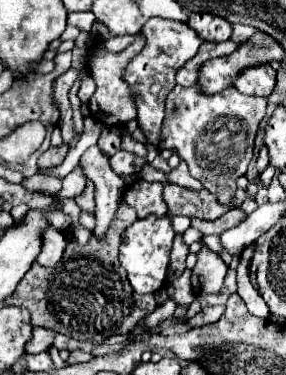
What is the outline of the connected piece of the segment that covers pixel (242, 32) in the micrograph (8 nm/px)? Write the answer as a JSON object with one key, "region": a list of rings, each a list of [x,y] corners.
{"region":[[[234,26],[234,34],[232,34],[230,40],[242,44],[242,42],[246,42],[246,38],[250,38],[250,36],[254,36],[254,34],[256,34],[256,30],[250,28],[250,26]]]}

